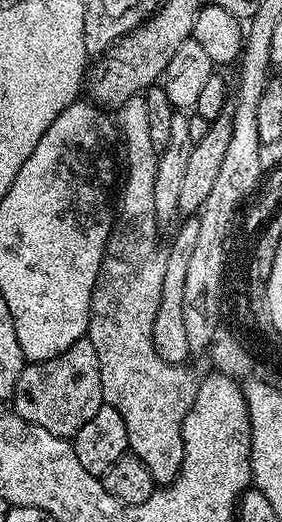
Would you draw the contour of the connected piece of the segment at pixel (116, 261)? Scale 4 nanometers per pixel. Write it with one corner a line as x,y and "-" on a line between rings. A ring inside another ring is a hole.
146,94
134,95
117,109
117,131
121,136
121,147
123,143
123,151
127,154
127,180
123,183
123,192
117,195
117,214
113,219
111,236
107,238
107,248
91,294
86,338
90,339
93,349
97,349
103,402
121,413
130,454
145,461
156,484
166,485
181,469
183,422
197,397
201,379
190,371
190,366
161,361
153,349
153,321
157,318
157,305
161,305
161,285
165,281
167,252
164,240
163,243
159,240
161,226
154,215
153,185
160,152
153,145
153,137
149,137
146,104

